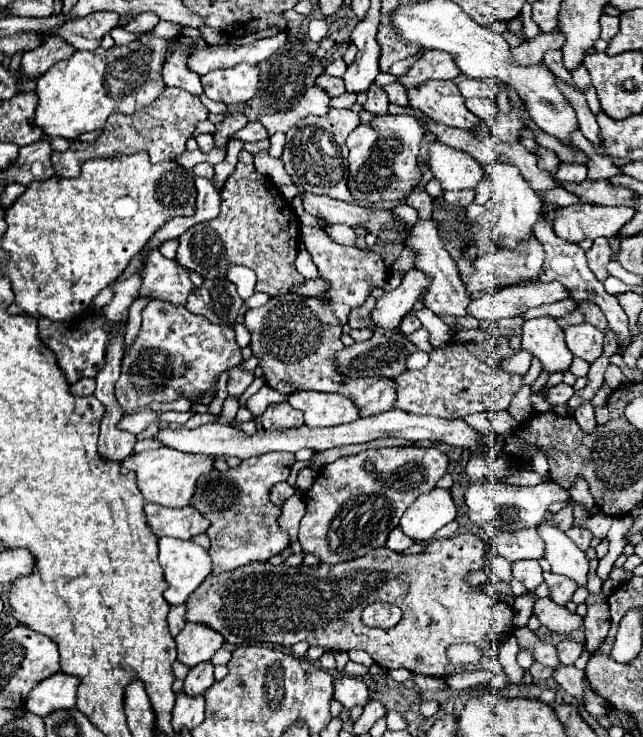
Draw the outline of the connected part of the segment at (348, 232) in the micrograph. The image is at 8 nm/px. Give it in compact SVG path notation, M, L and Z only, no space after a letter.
M329 225L327 227L327 233L337 239L339 243L345 243L345 245L353 245L355 247L355 235L353 235L353 229L347 227L347 225Z

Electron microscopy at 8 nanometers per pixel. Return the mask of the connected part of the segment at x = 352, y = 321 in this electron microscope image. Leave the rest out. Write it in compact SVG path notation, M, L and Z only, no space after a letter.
M369 297L365 301L365 305L359 305L357 309L351 311L348 319L351 328L372 328L374 326L372 319L369 317L369 309L373 309L373 301L375 301L375 297Z

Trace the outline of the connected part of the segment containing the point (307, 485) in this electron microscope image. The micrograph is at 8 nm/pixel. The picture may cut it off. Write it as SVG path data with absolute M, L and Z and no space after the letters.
M305 467L305 469L301 469L299 475L297 475L297 489L305 493L305 491L311 489L313 481L315 481L315 471L311 471L309 467Z

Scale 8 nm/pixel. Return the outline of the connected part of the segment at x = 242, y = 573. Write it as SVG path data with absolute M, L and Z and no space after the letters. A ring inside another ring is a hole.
M457 535L453 539L433 539L423 553L417 553L417 555L399 555L387 547L381 547L381 549L375 549L373 553L365 555L365 557L357 557L357 559L351 559L351 561L345 561L345 563L339 563L339 565L327 565L327 563L319 563L319 565L313 565L313 567L307 567L307 565L299 565L299 567L287 567L287 565L271 565L271 563L251 563L251 565L243 565L243 567L237 567L235 571L227 571L227 573L219 573L219 575L209 575L193 593L193 597L189 597L189 601L185 603L187 605L187 613L185 613L185 621L191 621L191 623L203 623L215 631L219 631L227 643L231 645L245 645L245 643L273 643L273 645L295 645L299 641L307 641L309 645L313 647L325 647L327 651L351 651L351 649L363 649L367 651L373 661L383 667L383 669L407 669L411 673L421 673L421 675L427 675L427 677L449 677L453 673L463 673L463 671L475 671L475 669L489 669L487 663L491 663L491 655L495 653L495 647L491 647L489 643L485 643L485 635L489 631L493 631L499 639L505 639L507 637L507 631L511 631L511 609L489 597L487 593L473 593L469 589L469 585L463 581L465 573L473 571L473 569L481 569L483 563L485 563L485 555L487 555L487 543L475 535ZM375 601L387 601L387 603L395 603L401 611L403 611L403 617L401 621L393 627L393 629L371 629L367 627L363 621L361 621L361 611L369 605L369 603L375 603ZM453 643L471 643L475 645L477 649L483 651L483 659L479 663L469 663L469 665L453 665L449 663L447 659L447 647L453 645Z

